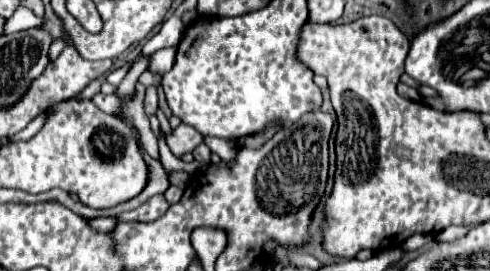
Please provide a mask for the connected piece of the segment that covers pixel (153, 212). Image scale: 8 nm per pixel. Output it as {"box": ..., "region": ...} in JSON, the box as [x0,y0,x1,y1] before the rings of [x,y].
{"box":[116,196,170,222],"region":[[[152,196],[148,202],[144,202],[140,208],[132,210],[132,212],[122,212],[116,216],[116,222],[132,222],[132,220],[144,220],[144,222],[152,222],[156,218],[160,218],[166,210],[170,208],[170,204],[166,202],[164,196]]]}

